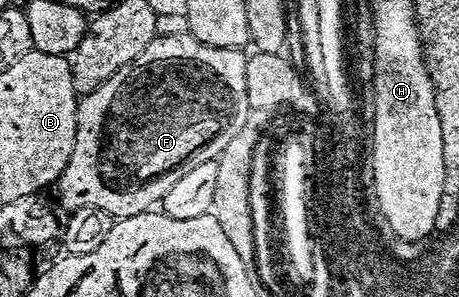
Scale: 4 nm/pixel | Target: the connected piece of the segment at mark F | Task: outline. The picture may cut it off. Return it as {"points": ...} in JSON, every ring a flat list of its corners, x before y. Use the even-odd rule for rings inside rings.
{"points":[[190,32,182,33,156,36,135,62,78,99,73,152,57,179,64,211,105,208,117,220,148,213,162,203,165,192,181,176,201,168,205,160,218,159,229,140,245,128,252,112,247,91,248,55,242,49,213,48,201,44]]}

